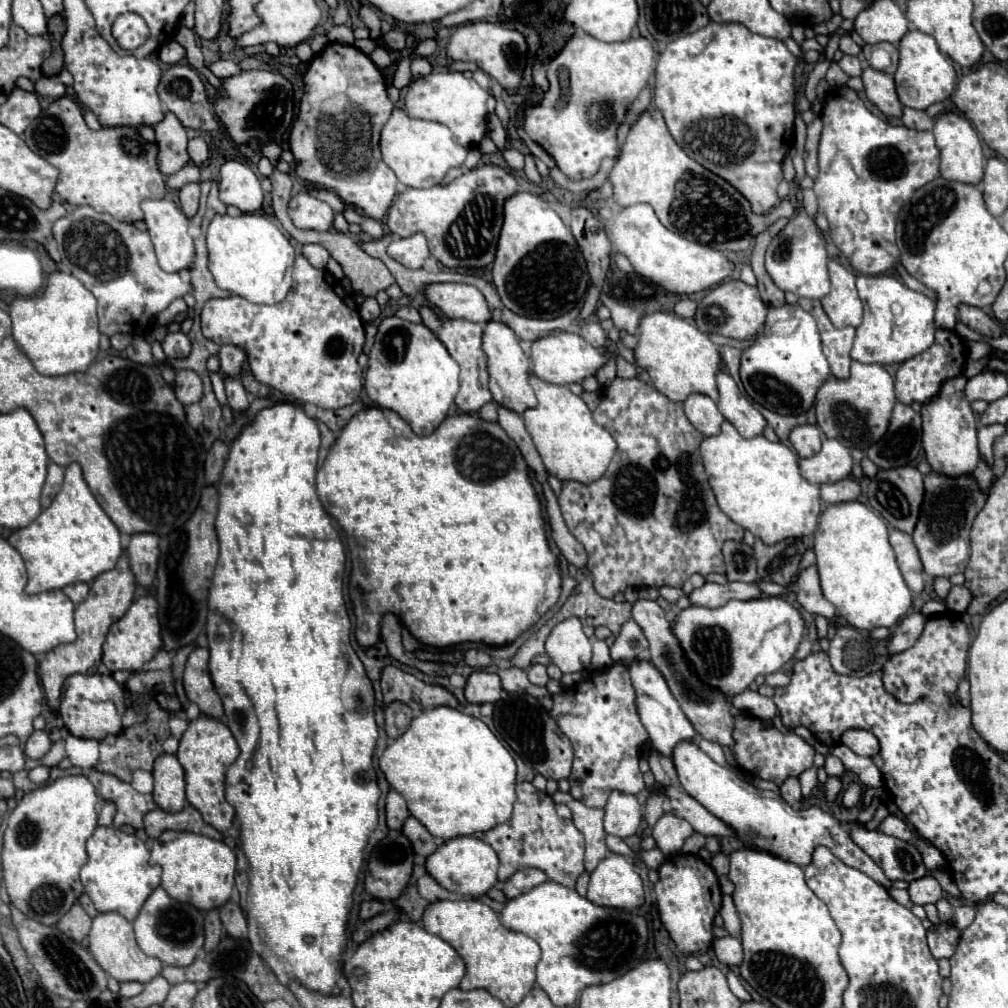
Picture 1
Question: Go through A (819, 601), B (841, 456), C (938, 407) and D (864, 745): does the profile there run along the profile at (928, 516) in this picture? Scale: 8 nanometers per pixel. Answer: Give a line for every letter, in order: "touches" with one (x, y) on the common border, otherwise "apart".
A: apart
B: apart
C: touches (950, 476)
D: apart

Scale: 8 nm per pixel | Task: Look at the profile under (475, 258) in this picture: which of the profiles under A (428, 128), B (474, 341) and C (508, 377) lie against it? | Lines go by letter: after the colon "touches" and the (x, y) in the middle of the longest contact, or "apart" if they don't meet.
A: touches (414, 186)
B: apart
C: apart

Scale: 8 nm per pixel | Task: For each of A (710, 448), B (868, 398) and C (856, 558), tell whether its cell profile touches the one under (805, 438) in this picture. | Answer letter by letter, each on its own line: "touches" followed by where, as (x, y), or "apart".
A: touches (793, 449)
B: touches (820, 430)
C: apart

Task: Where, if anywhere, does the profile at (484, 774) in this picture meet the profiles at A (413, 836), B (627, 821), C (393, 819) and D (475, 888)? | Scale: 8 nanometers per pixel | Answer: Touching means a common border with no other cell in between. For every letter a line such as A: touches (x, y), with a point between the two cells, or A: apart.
A: touches (425, 827)
B: apart
C: touches (403, 798)
D: touches (460, 835)

